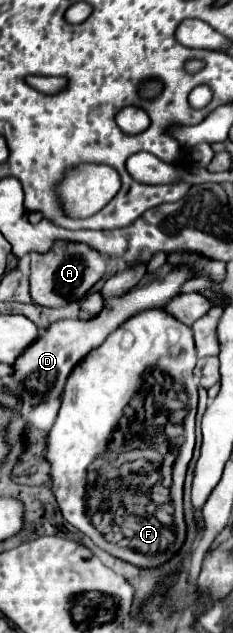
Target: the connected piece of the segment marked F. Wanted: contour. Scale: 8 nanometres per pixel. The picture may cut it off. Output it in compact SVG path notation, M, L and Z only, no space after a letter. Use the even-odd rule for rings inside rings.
M166 309L140 311L132 315L132 319L124 321L116 331L112 331L106 341L96 347L96 351L90 351L84 361L78 363L76 371L66 381L62 407L54 427L50 429L46 459L52 463L52 491L62 515L68 523L88 535L96 545L100 545L98 537L104 535L104 539L108 539L108 543L112 543L112 547L120 551L116 558L141 569L155 568L169 561L178 553L186 539L186 523L182 513L184 479L196 445L198 403L198 387L192 379L194 365L196 347L192 339L192 329L172 317ZM134 467L142 467L146 471L146 477L136 477ZM152 467L156 467L156 475L152 473Z

